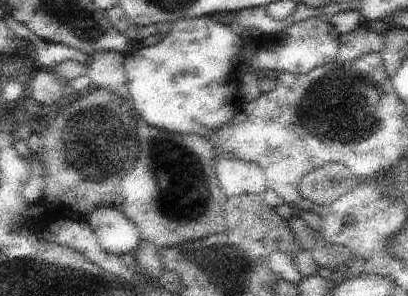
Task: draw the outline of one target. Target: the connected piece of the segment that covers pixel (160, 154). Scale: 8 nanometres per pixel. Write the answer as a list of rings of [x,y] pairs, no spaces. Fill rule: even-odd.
[[[138,112],[134,114],[140,154],[134,168],[122,179],[123,213],[138,227],[142,239],[158,248],[172,248],[186,242],[196,242],[226,230],[224,204],[226,193],[220,188],[216,176],[216,149],[209,138],[195,134],[176,134],[158,130],[146,124]]]

